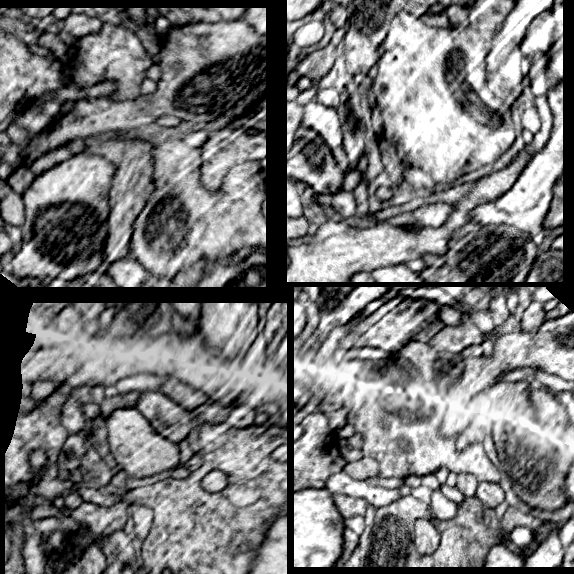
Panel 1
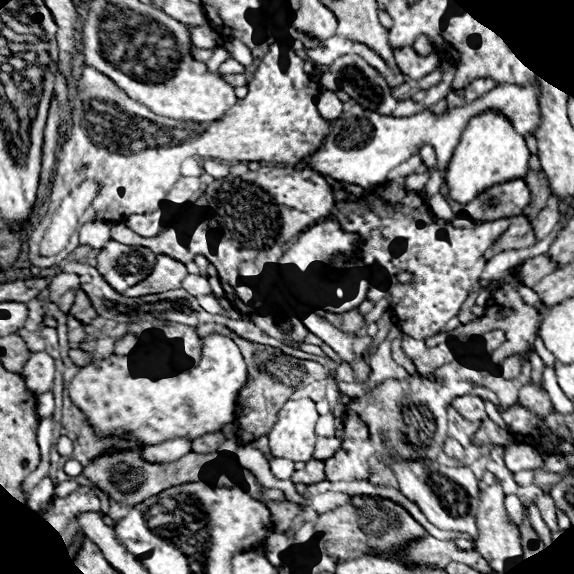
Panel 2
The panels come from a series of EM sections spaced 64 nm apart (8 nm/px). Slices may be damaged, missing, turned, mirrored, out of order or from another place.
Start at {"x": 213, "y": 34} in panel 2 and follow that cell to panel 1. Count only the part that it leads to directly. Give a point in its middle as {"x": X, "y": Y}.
{"x": 11, "y": 209}

